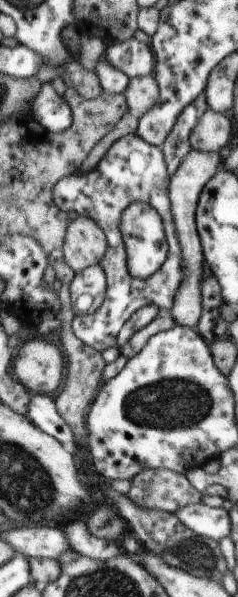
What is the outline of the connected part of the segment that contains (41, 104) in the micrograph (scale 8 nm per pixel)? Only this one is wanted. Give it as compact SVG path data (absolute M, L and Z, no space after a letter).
M51 83L42 86L31 106L31 114L40 126L51 132L68 130L72 124L72 113L65 97L59 96Z

